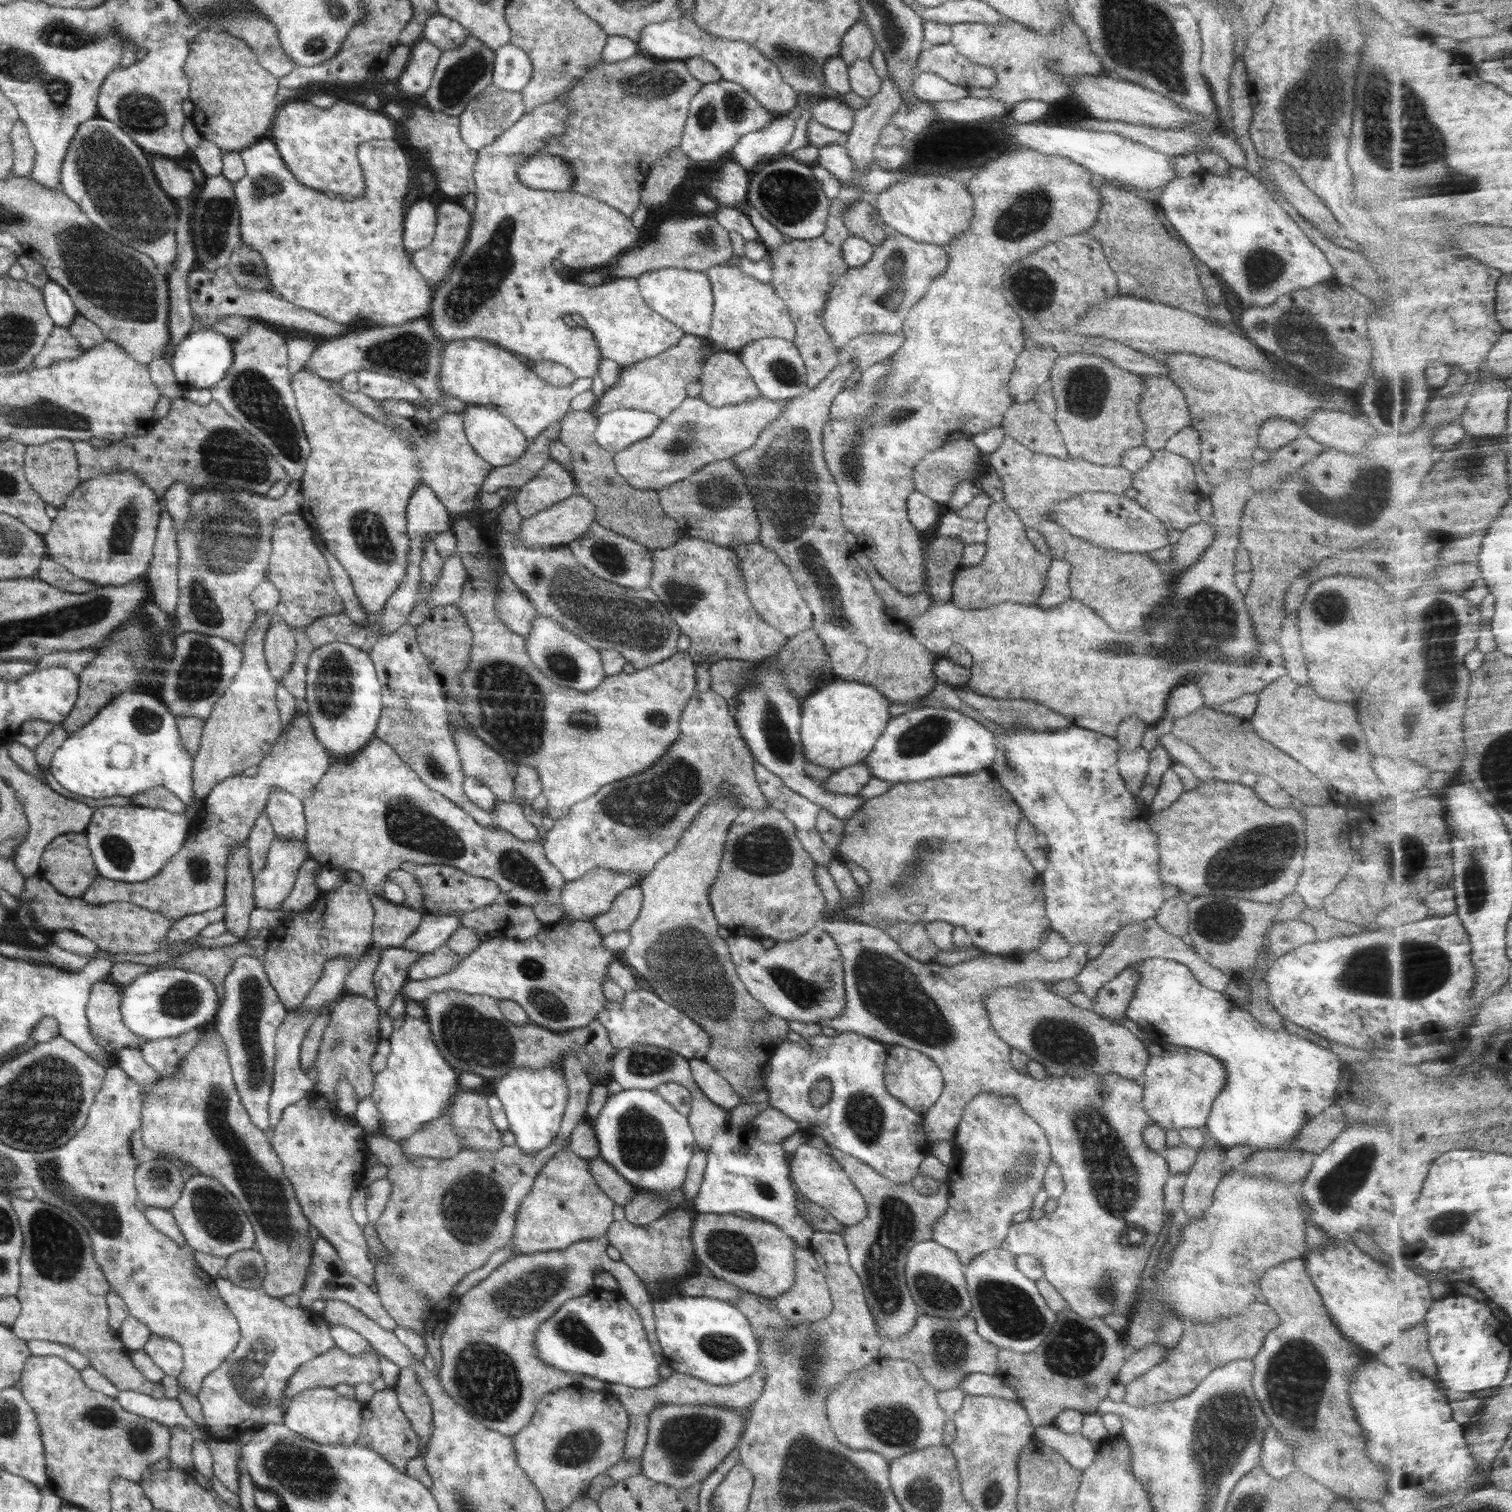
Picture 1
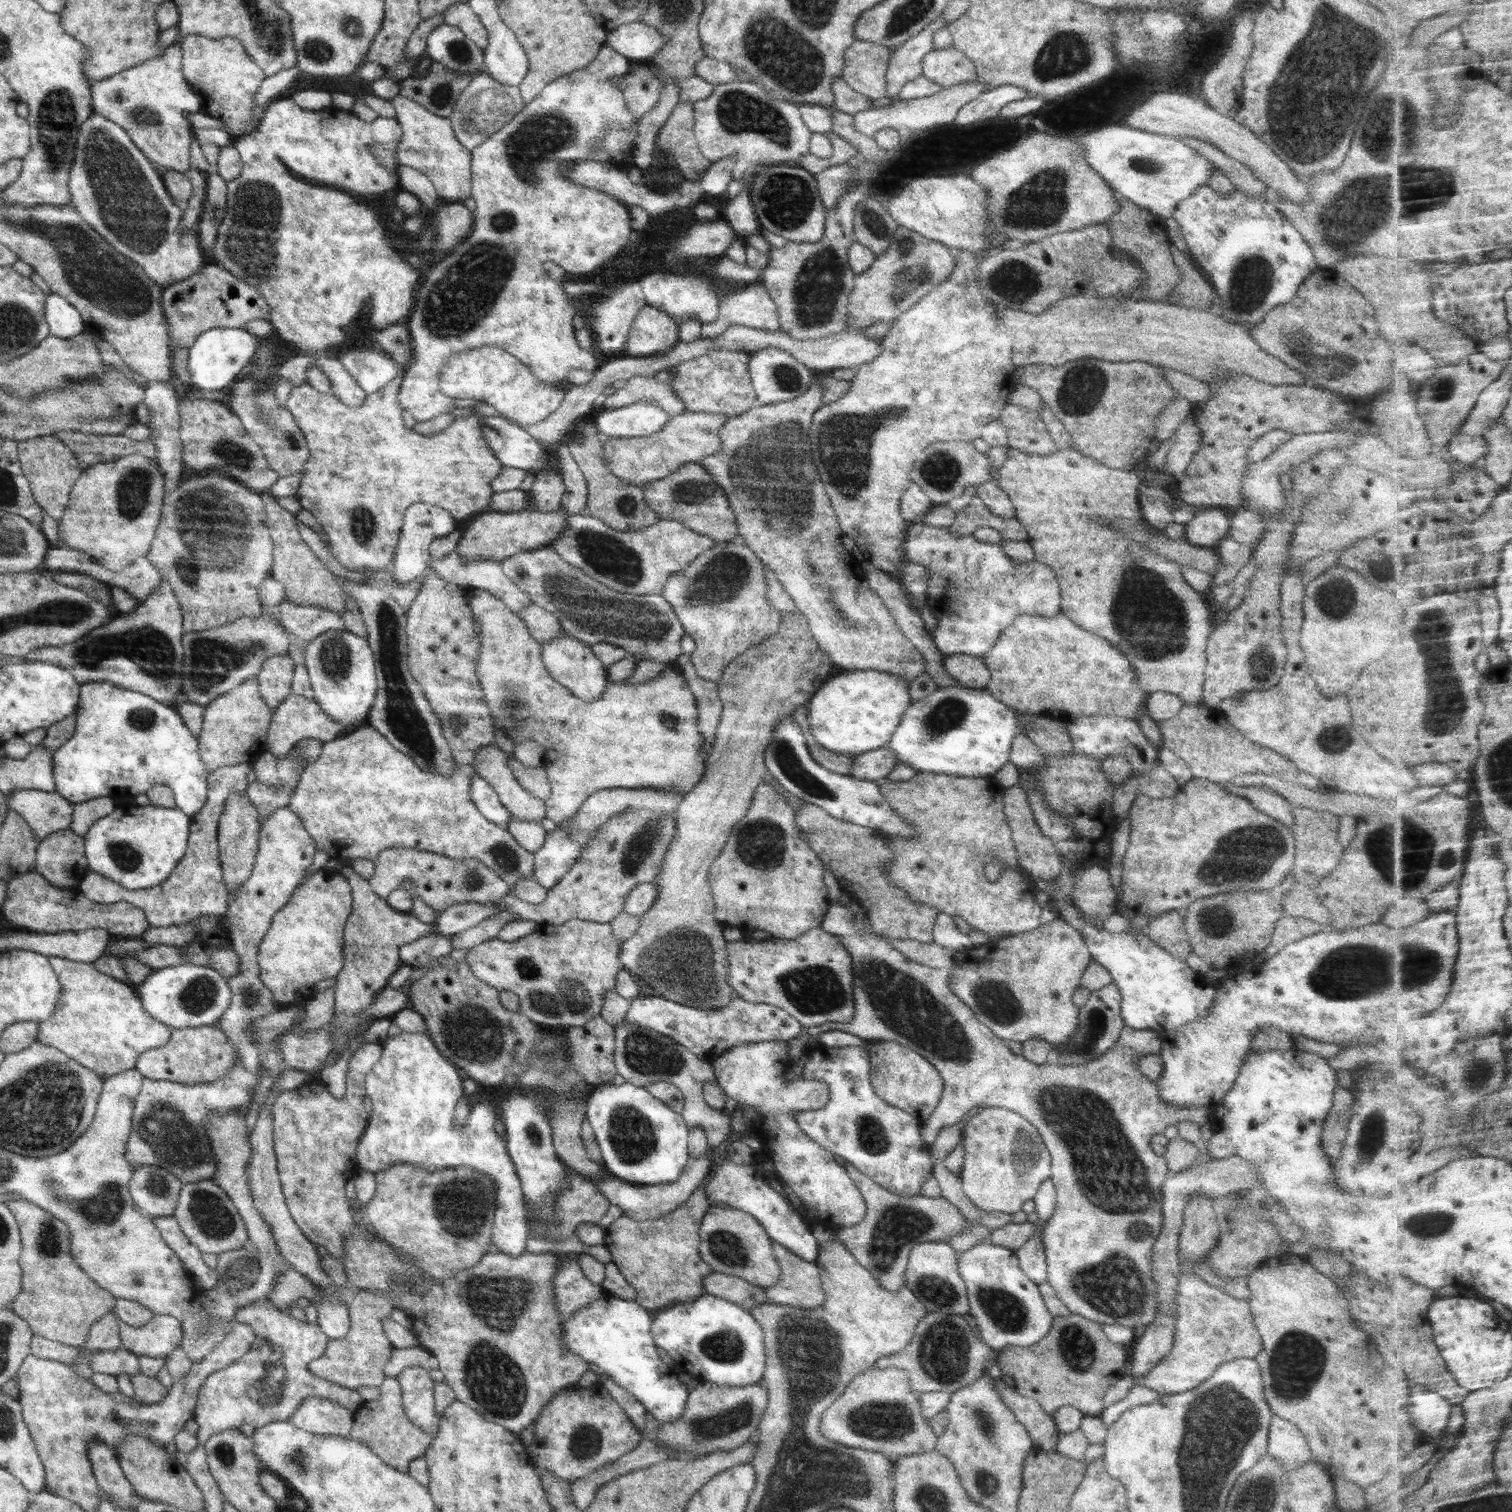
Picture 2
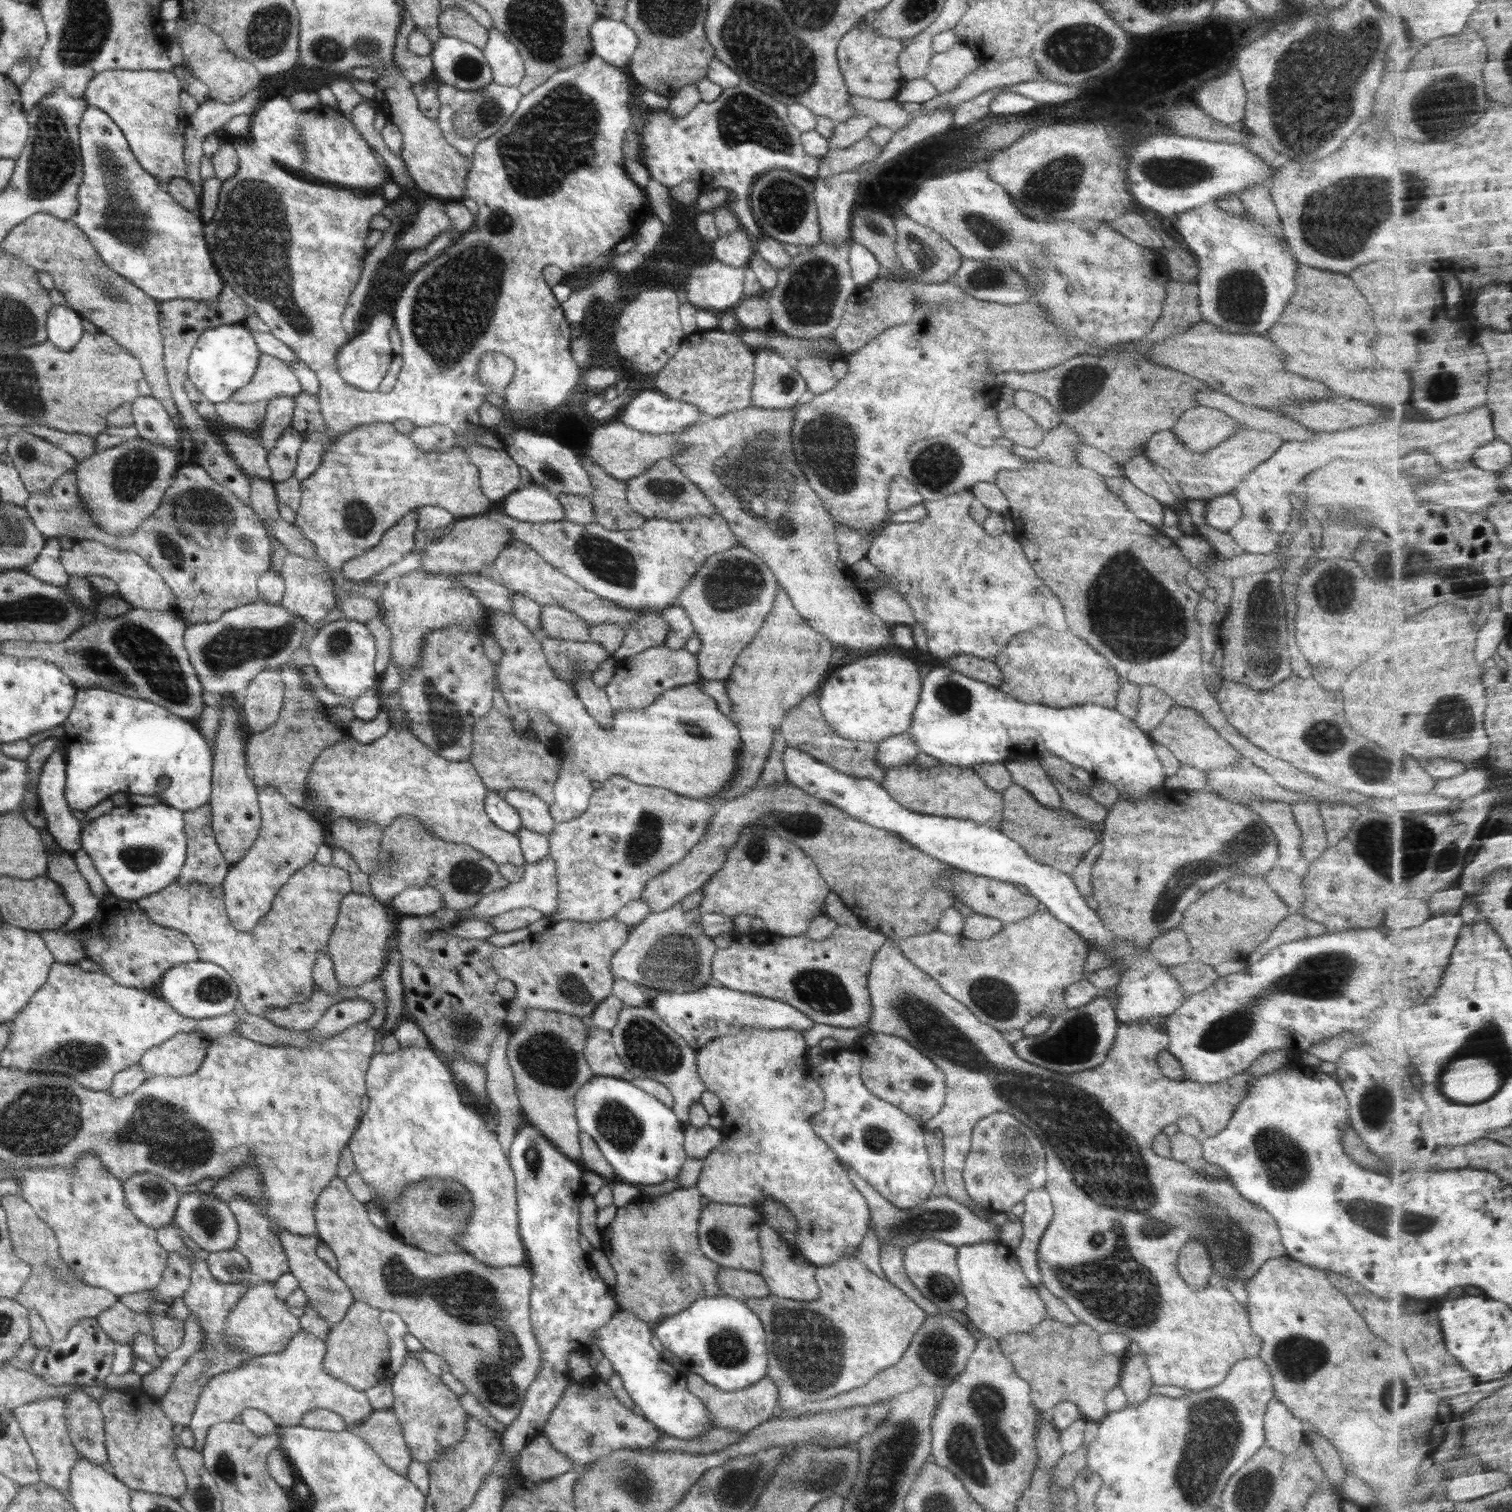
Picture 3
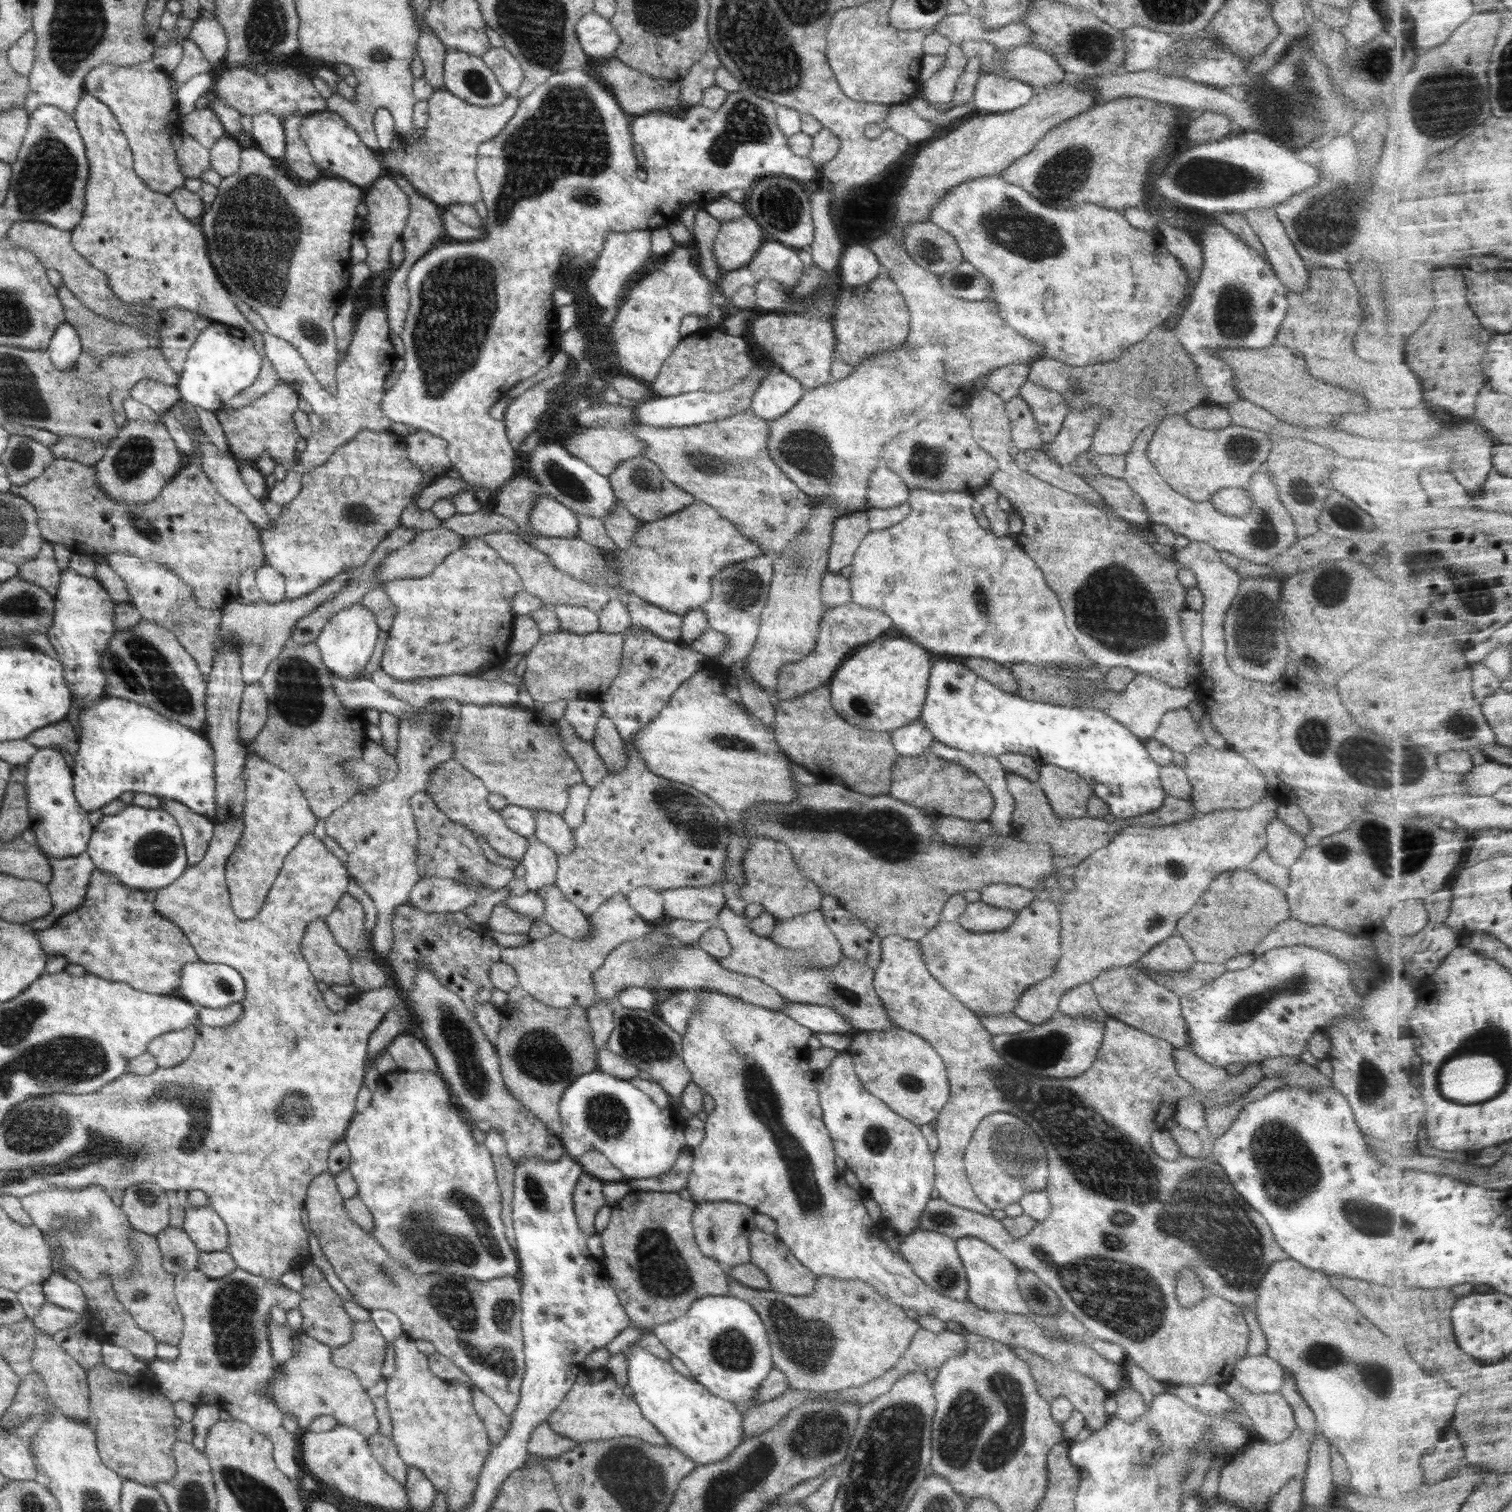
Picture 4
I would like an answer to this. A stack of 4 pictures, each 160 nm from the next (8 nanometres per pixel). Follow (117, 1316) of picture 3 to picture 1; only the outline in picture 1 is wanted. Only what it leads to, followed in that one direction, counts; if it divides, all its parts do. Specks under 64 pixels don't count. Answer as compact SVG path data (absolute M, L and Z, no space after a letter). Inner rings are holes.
M152 1332L142 1349L166 1375L177 1377L182 1372L183 1355L173 1340Z

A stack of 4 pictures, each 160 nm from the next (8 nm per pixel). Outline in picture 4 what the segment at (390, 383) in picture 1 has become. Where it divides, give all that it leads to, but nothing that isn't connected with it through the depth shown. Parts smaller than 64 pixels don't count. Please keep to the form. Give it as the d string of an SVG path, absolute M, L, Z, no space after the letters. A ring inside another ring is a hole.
M385 303L383 308L378 306L369 307L355 323L348 354L337 363L337 393L334 395L323 388L314 374L312 374L307 362L300 356L298 350L295 350L294 346L291 346L287 340L266 332L264 333L263 341L264 356L271 360L274 370L277 372L277 375L281 378L282 382L296 391L303 406L309 411L316 413L321 418L321 423L323 424L323 430L316 434L312 434L307 438L307 447L299 456L297 468L287 471L286 476L281 481L275 481L275 485L269 489L267 493L266 498L268 500L276 502L276 504L280 504L280 506L286 506L302 488L301 478L303 471L310 470L311 468L314 468L314 466L320 466L322 462L326 462L326 460L334 454L334 450L336 450L338 446L345 445L351 438L356 437L362 429L370 429L374 432L393 432L391 429L393 422L381 411L381 400L385 395L384 382L386 382L387 376L394 367L398 356L394 345L390 342L390 329Z

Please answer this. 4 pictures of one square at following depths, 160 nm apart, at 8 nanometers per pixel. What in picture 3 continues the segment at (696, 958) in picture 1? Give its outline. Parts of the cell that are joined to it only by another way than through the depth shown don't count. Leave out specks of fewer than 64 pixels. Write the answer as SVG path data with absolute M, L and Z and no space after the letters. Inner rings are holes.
M778 586L772 610L766 616L762 629L736 657L725 682L728 699L733 704L729 718L737 724L741 749L731 787L720 800L710 802L719 805L734 795L744 794L757 783L784 715L806 696L818 692L829 670L833 651L833 644L806 623L786 591ZM680 903L662 912L647 914L640 924L631 928L626 942L611 958L614 978L637 984L649 1001L655 999L659 990L678 993L704 988L713 978L711 960L717 948L712 937L706 936L699 925L700 921L697 908L686 912Z

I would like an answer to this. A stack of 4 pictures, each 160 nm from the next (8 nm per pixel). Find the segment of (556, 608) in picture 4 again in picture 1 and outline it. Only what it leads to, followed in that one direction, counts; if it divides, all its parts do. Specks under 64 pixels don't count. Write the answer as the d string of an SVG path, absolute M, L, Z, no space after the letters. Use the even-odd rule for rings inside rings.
M502 573L497 588L495 609L502 623L515 634L526 636L532 632L537 610L533 603Z

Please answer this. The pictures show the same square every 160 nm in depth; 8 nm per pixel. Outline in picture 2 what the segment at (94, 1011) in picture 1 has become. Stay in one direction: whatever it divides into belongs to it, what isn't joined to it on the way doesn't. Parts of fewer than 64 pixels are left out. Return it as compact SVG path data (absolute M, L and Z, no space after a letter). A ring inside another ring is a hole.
M47 956L49 963L61 984L61 996L55 1008L55 1013L44 1022L38 1022L39 1031L36 1044L50 1046L66 1057L76 1060L80 1066L92 1074L98 1074L100 1082L106 1082L110 1076L134 1068L140 1054L146 1050L165 1046L172 1036L172 1030L163 1022L150 1016L142 1006L134 986L118 981L109 974L96 970L94 964L76 962L59 956Z

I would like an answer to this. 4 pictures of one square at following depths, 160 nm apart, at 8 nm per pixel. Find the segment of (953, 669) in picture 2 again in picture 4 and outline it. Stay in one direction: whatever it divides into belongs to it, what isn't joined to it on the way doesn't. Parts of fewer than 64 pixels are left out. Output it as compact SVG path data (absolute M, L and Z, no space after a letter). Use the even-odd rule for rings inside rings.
M965 657L959 659L962 664L974 671L980 678L986 679L990 684L996 686L1005 693L1018 694L1018 683L1010 669L997 662L976 657Z

